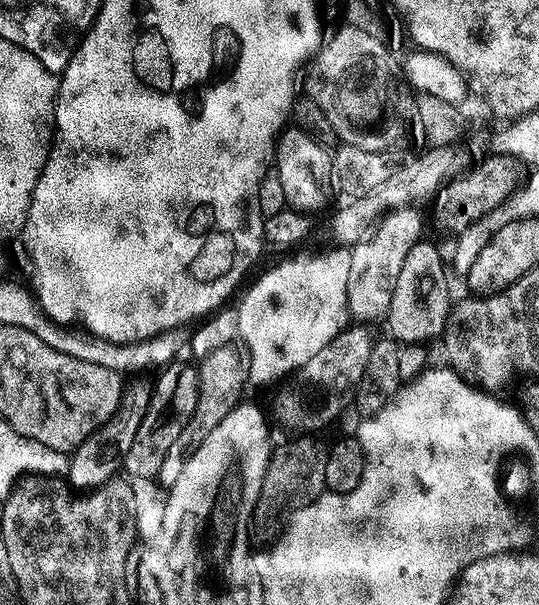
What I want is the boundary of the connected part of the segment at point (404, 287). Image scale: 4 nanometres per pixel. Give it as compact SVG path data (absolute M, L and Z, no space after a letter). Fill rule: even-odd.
M425 242L414 244L402 262L402 268L394 282L393 297L390 298L390 306L386 317L388 324L387 335L400 344L423 345L426 340L432 340L444 331L444 323L448 320L450 311L450 299L448 300L448 288L444 285L444 260L436 248L431 248Z

